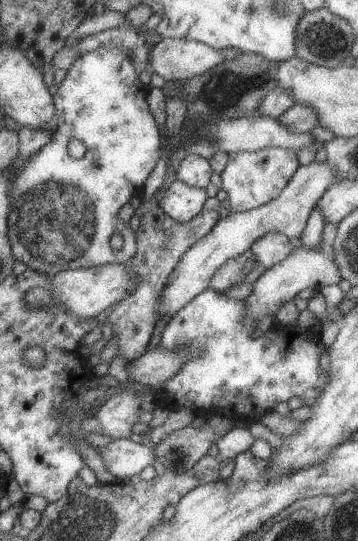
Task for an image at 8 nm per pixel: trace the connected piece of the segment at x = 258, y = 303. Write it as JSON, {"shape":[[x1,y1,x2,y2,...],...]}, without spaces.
{"shape":[[300,246,292,255,288,255,284,261,277,263,274,267,267,269,256,281,252,287,252,293,244,299,248,317,254,319,256,323,261,321,266,315,274,317,284,303,294,300,296,295,307,287,320,291,326,285,339,285,342,280,340,269,334,261,330,250,311,249]]}

